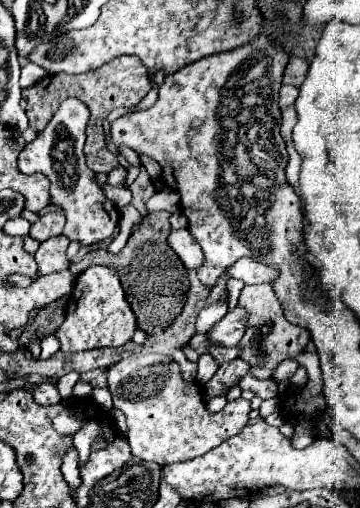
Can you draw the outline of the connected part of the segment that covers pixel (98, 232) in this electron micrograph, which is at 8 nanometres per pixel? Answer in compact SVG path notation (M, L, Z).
M66 98L66 102L62 102L54 112L54 116L50 118L46 128L38 132L34 142L28 142L24 146L18 158L18 168L24 174L42 172L50 178L52 202L62 206L66 212L64 236L68 240L82 242L82 246L96 244L110 238L120 220L120 210L116 208L114 202L106 200L106 196L102 194L96 182L96 172L92 172L86 166L82 148L86 140L88 118L90 118L90 110L86 110L84 102L80 102L78 98Z

